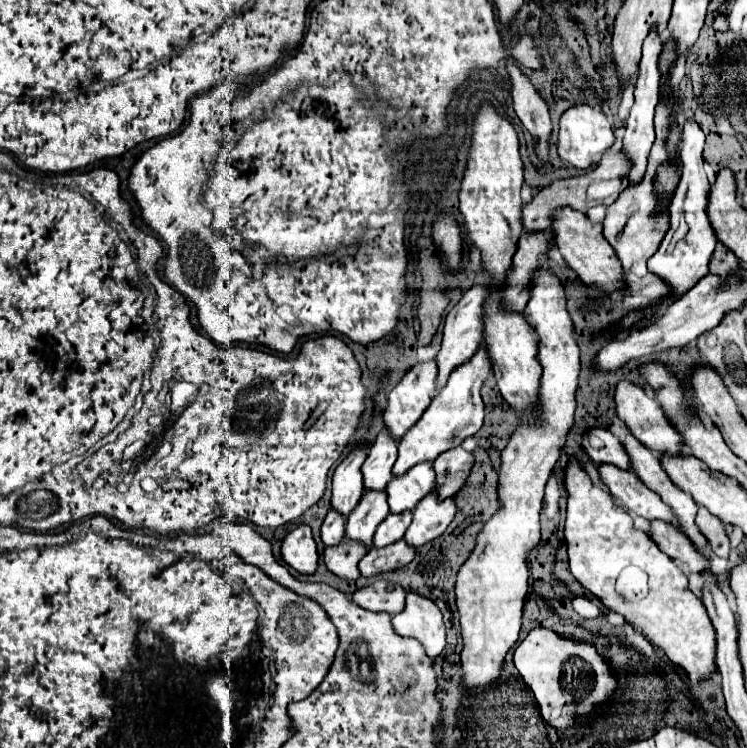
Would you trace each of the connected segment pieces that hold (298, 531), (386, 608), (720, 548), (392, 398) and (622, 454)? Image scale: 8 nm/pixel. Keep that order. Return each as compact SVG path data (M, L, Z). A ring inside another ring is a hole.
M299 526L289 532L281 546L281 556L299 574L313 574L317 568L317 544L313 540L309 526Z
M379 580L367 588L361 588L353 594L353 602L365 610L399 614L405 610L405 590L399 584Z
M699 506L699 512L697 512L697 520L695 524L699 526L701 534L711 542L713 546L713 552L721 558L727 558L729 556L729 550L731 550L731 544L729 544L729 536L725 532L725 526L723 522L711 514L707 508Z
M435 360L427 364L417 364L389 392L383 420L389 434L393 434L395 440L401 440L405 432L411 426L415 426L417 420L427 410L435 388L435 376L437 376Z
M595 428L583 434L583 450L595 464L613 464L621 470L631 470L631 460L623 444L605 428Z

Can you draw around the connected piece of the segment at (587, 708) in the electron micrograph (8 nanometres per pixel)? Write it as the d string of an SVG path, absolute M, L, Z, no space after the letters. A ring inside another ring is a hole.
M533 628L515 648L515 666L535 694L543 720L561 730L583 724L593 708L605 702L617 688L617 680L595 646L563 638L547 628Z

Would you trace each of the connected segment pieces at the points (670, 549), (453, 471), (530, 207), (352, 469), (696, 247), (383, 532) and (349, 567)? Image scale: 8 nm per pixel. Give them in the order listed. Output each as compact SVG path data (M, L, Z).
M661 520L651 522L651 530L653 530L653 542L669 558L685 562L689 568L693 568L695 574L703 574L705 570L709 570L709 560L701 552L695 550L693 542L685 536L685 532Z
M461 446L437 456L437 460L433 460L433 470L437 474L435 478L437 498L445 500L457 494L459 488L465 484L471 466L473 466L473 454L463 450Z
M611 148L603 154L597 168L591 170L589 174L567 180L555 180L553 184L543 188L527 206L523 206L523 226L529 230L545 230L551 226L555 212L563 206L569 206L583 214L587 214L587 210L597 204L609 206L617 200L617 196L621 194L621 190L625 190L627 184L629 184L629 158L621 154L621 148Z
M355 448L335 470L333 474L333 496L331 508L343 514L345 518L353 512L357 502L363 496L361 482L361 464L365 462L365 450Z
M687 120L683 124L683 134L681 134L681 144L683 144L681 146L681 178L679 178L675 196L671 202L671 228L675 230L679 226L679 222L685 220L689 226L689 232L669 252L669 242L671 242L671 232L673 232L673 230L669 230L669 234L661 242L661 248L647 260L649 270L655 272L657 276L661 276L673 288L675 298L685 294L685 290L689 290L693 284L697 284L709 272L709 260L711 260L715 244L717 244L717 236L715 236L713 226L707 216L709 180L707 180L707 174L703 168L703 156L701 156L703 142L705 142L705 134L701 132L701 128L693 120Z
M403 512L403 514L389 514L377 528L375 538L373 538L373 546L375 548L383 548L389 546L393 542L399 542L405 536L405 530L411 524L411 512Z
M343 540L339 546L325 548L323 562L325 562L327 570L333 572L335 576L339 576L343 580L357 580L359 578L357 564L363 556L365 556L365 546Z

